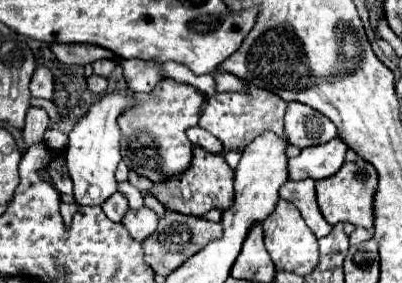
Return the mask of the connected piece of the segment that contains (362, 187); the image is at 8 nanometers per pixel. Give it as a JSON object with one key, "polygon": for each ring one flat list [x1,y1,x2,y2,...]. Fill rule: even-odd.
{"polygon":[[356,160,354,164,346,162,334,176,316,182,316,198,318,198,322,216,332,226,336,226,340,222,350,222,354,226,372,230,372,226,374,226,372,200,374,200,376,186,378,186,378,176,376,176,376,170,368,162,364,162,364,160]]}

